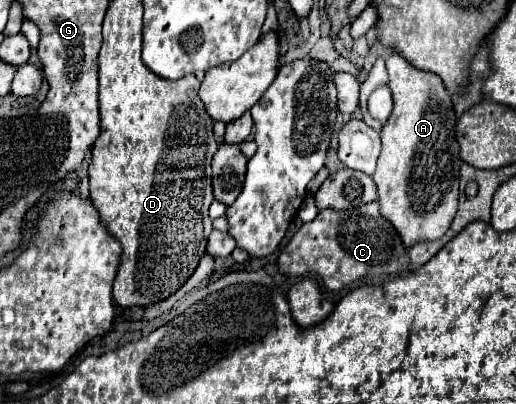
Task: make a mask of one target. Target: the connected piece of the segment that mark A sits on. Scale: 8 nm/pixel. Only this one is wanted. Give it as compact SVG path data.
M399 53L387 59L389 89L393 93L393 111L387 125L381 127L381 155L377 159L377 169L373 181L377 185L377 201L383 217L397 229L403 245L409 249L419 241L435 241L443 237L457 213L459 197L459 143L455 141L455 111L451 105L451 95L447 93L443 81L435 73L425 73L407 65Z

